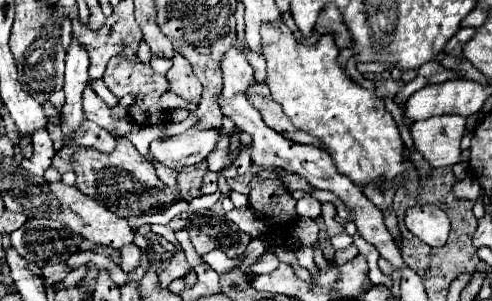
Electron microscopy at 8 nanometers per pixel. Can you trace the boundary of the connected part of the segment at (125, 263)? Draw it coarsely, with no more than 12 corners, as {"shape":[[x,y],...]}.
{"shape":[[135,243],[123,245],[121,269],[125,273],[135,271],[141,259]]}

